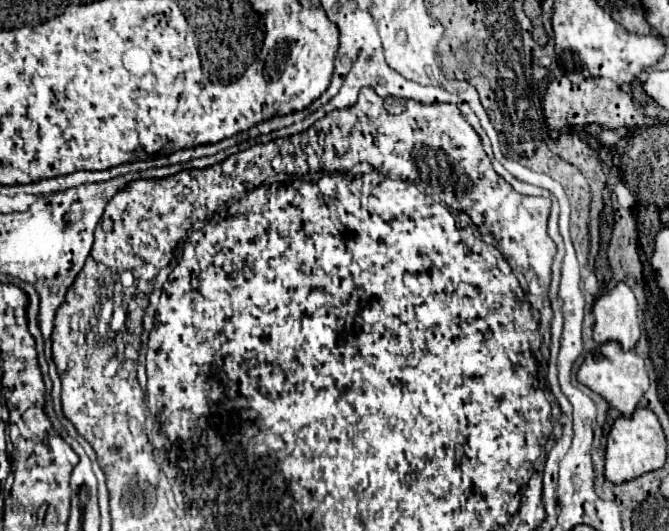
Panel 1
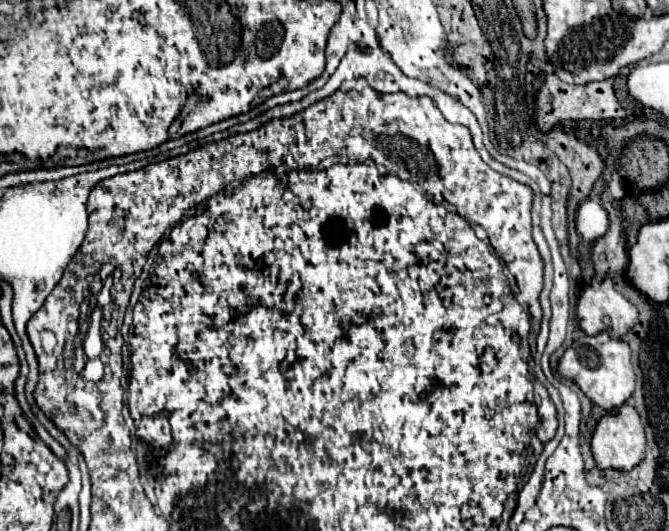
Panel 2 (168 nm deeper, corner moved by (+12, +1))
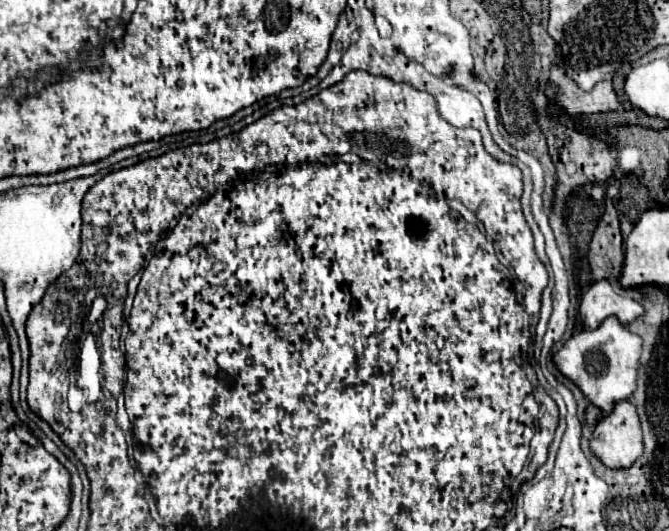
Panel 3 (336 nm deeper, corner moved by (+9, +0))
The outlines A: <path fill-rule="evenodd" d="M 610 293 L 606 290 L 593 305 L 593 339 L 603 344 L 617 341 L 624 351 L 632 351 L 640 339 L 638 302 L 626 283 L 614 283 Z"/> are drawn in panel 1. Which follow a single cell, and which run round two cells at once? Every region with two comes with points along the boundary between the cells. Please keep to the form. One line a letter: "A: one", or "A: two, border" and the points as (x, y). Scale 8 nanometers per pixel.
A: one

